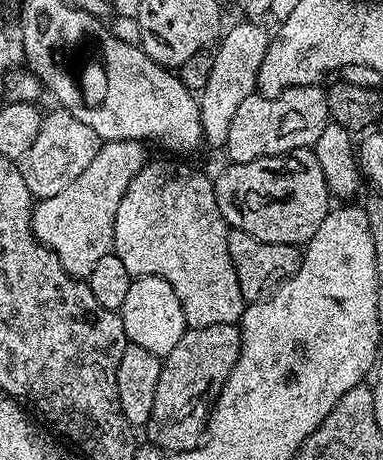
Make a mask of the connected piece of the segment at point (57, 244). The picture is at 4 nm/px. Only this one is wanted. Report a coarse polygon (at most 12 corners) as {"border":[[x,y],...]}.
{"border":[[103,142],[39,200],[34,235],[75,278],[113,252],[119,203],[148,156]]}

